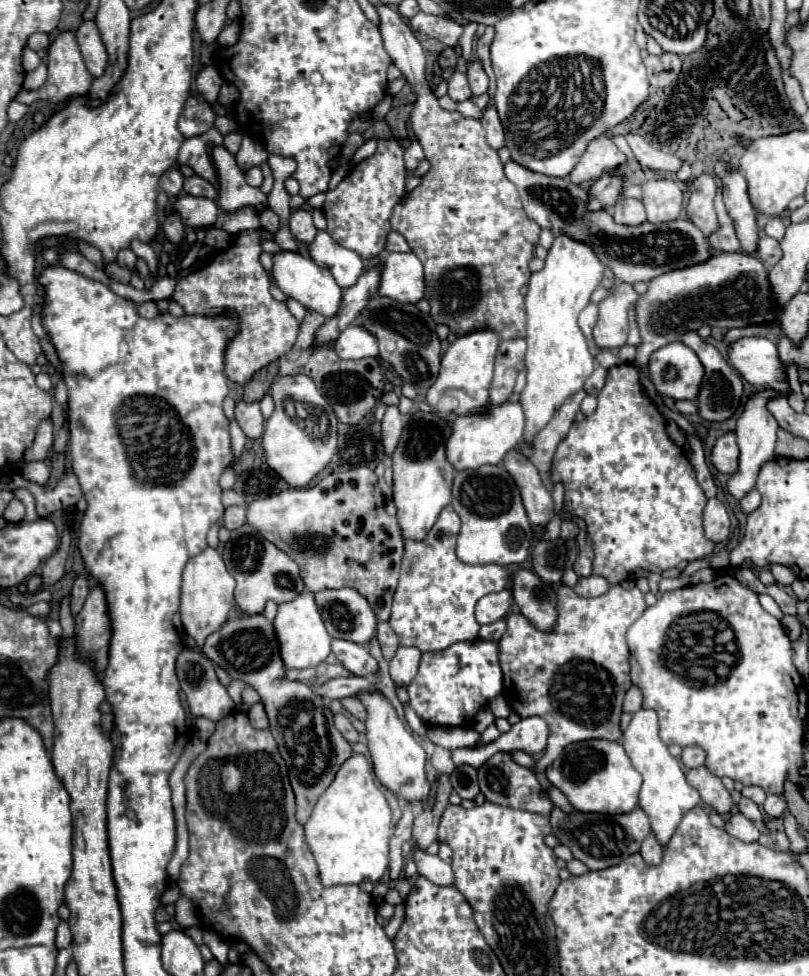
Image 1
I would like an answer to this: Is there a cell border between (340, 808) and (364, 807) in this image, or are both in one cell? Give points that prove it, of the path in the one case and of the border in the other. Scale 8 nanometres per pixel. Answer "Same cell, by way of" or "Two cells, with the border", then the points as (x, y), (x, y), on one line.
Same cell, by way of (352, 799)

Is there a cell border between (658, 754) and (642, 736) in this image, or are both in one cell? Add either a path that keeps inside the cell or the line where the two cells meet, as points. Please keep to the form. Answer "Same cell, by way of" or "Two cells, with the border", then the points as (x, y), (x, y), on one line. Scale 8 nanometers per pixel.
Same cell, by way of (658, 753)

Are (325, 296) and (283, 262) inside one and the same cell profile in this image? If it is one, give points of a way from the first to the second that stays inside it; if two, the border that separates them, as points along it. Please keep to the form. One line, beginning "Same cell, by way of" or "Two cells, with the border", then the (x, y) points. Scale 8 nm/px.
Same cell, by way of (304, 277)

